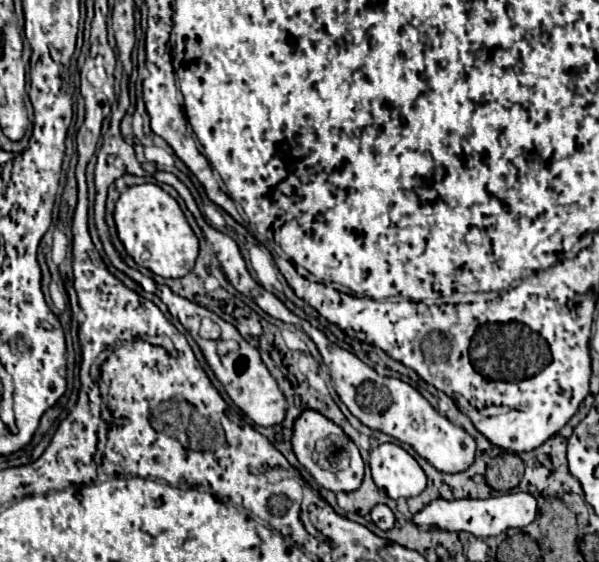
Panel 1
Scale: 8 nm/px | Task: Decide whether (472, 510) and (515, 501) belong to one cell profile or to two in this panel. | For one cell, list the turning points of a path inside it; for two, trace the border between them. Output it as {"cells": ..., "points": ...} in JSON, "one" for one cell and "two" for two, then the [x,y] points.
{"cells":"one","points":[[491,504]]}

